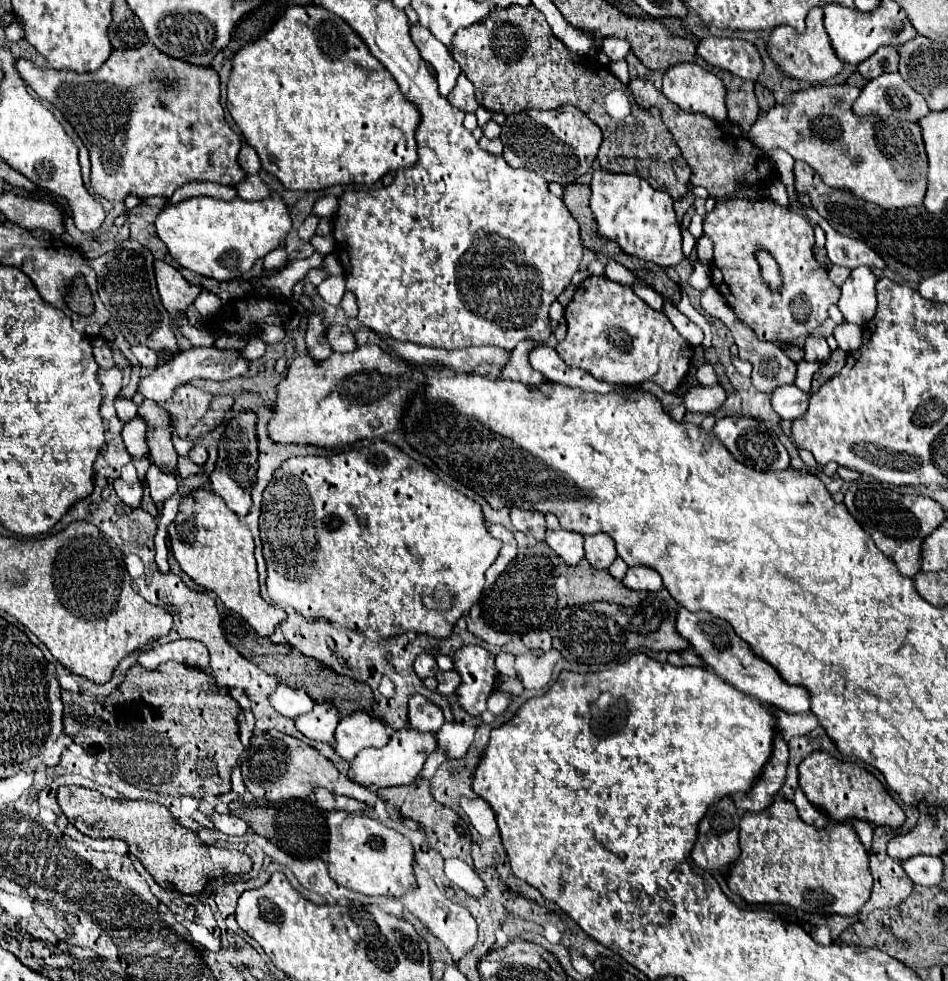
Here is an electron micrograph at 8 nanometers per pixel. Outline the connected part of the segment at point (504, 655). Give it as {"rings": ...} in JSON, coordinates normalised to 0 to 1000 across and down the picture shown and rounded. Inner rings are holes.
{"rings":[[[527,665],[523,669],[523,681],[525,681],[527,687],[542,691],[544,689],[544,685],[542,685],[542,669],[536,667],[536,665]]]}

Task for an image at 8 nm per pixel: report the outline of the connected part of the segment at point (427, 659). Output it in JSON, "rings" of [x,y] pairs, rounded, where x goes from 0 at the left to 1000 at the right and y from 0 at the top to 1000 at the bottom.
{"rings":[[[443,667],[443,669],[439,671],[439,675],[437,675],[437,685],[439,685],[439,689],[445,691],[445,693],[458,689],[458,687],[462,685],[462,679],[460,679],[458,669],[454,669],[454,667]]]}

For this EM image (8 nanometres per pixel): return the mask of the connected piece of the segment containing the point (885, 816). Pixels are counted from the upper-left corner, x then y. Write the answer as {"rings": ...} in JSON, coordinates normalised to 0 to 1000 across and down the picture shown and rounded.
{"rings":[[[859,767],[844,777],[842,787],[844,787],[844,803],[848,805],[850,813],[878,838],[895,838],[899,834],[905,834],[920,842],[939,842],[945,846],[956,836],[954,826],[937,809],[930,797],[914,783],[907,783],[905,779],[886,777],[871,767]]]}

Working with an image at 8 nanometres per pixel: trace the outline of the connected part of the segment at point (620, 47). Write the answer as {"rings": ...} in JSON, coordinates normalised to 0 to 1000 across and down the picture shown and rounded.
{"rings":[[[648,37],[646,39],[639,39],[637,45],[635,45],[635,53],[641,57],[643,65],[646,63],[652,63],[652,61],[658,61],[660,55],[662,55],[662,51],[665,51],[665,45],[660,41],[648,39]]]}

